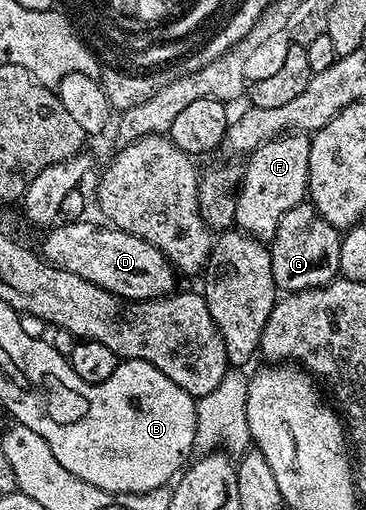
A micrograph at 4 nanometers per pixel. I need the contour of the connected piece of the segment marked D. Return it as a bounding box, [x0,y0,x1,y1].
[43,220,174,304]

